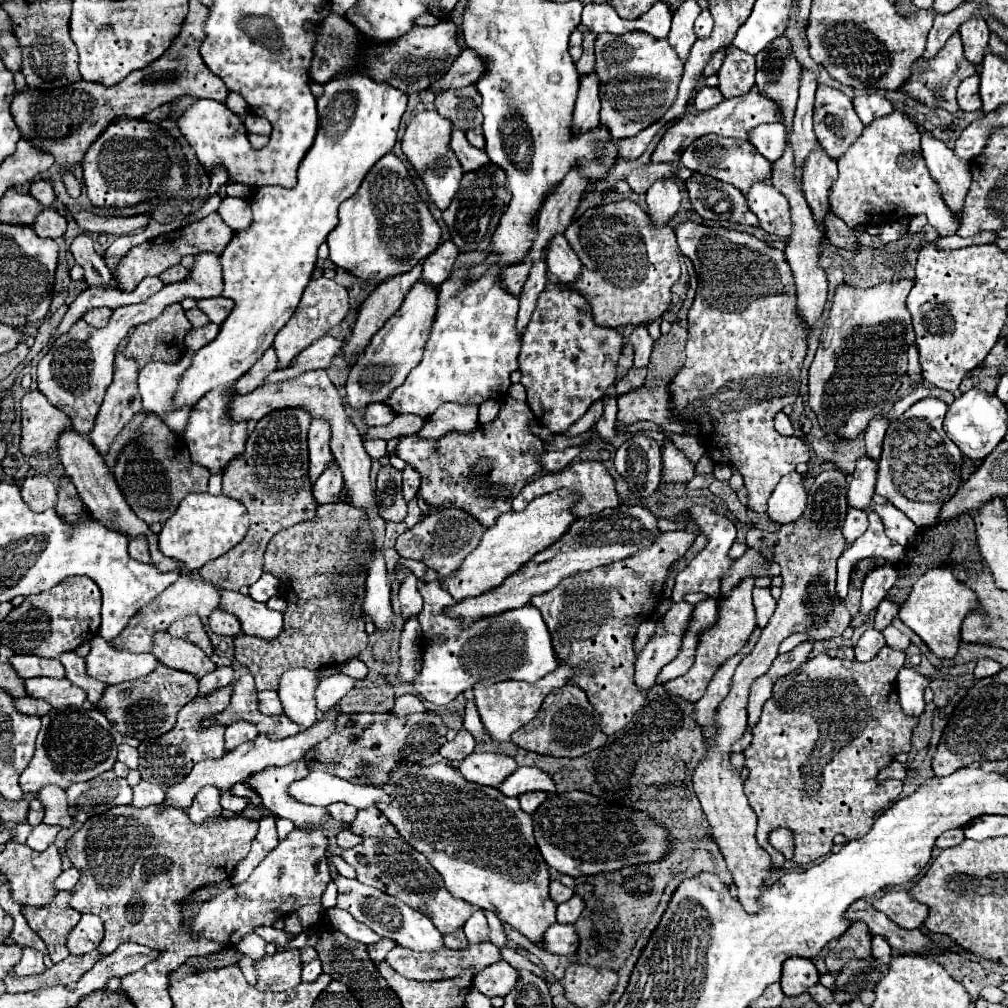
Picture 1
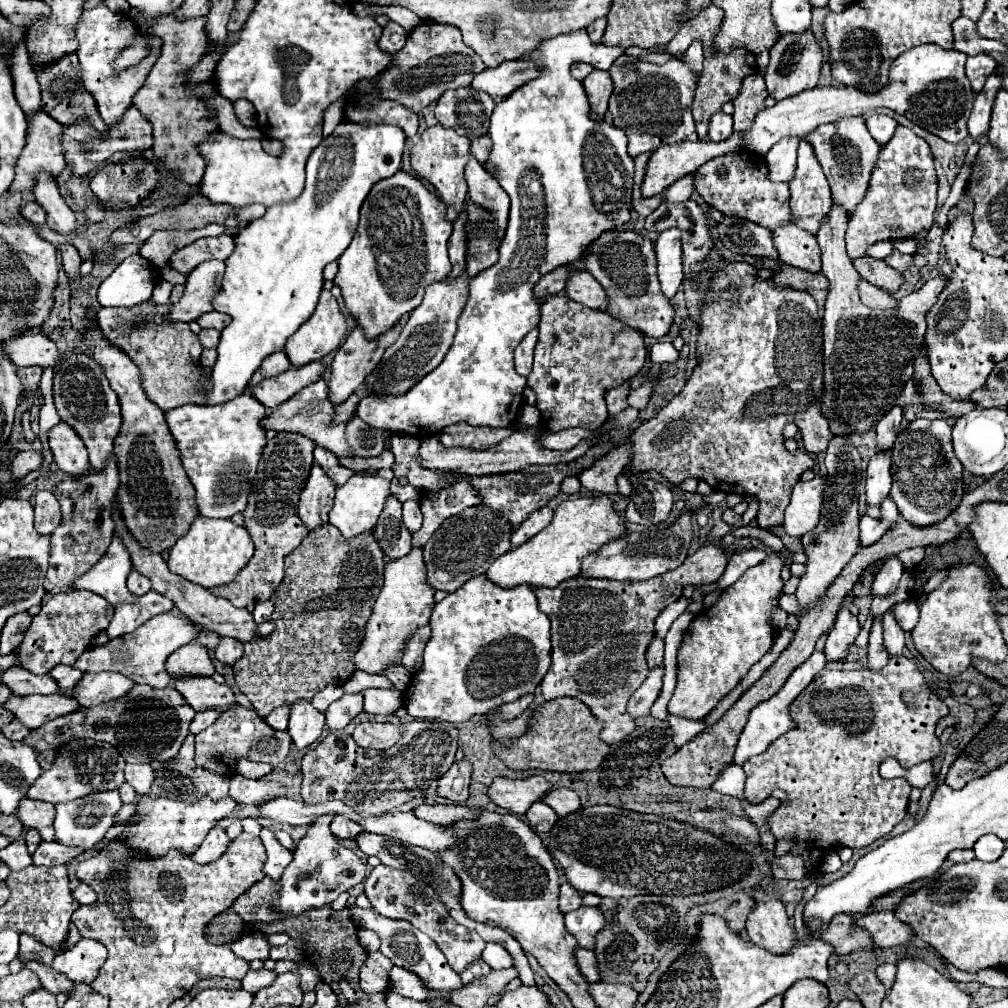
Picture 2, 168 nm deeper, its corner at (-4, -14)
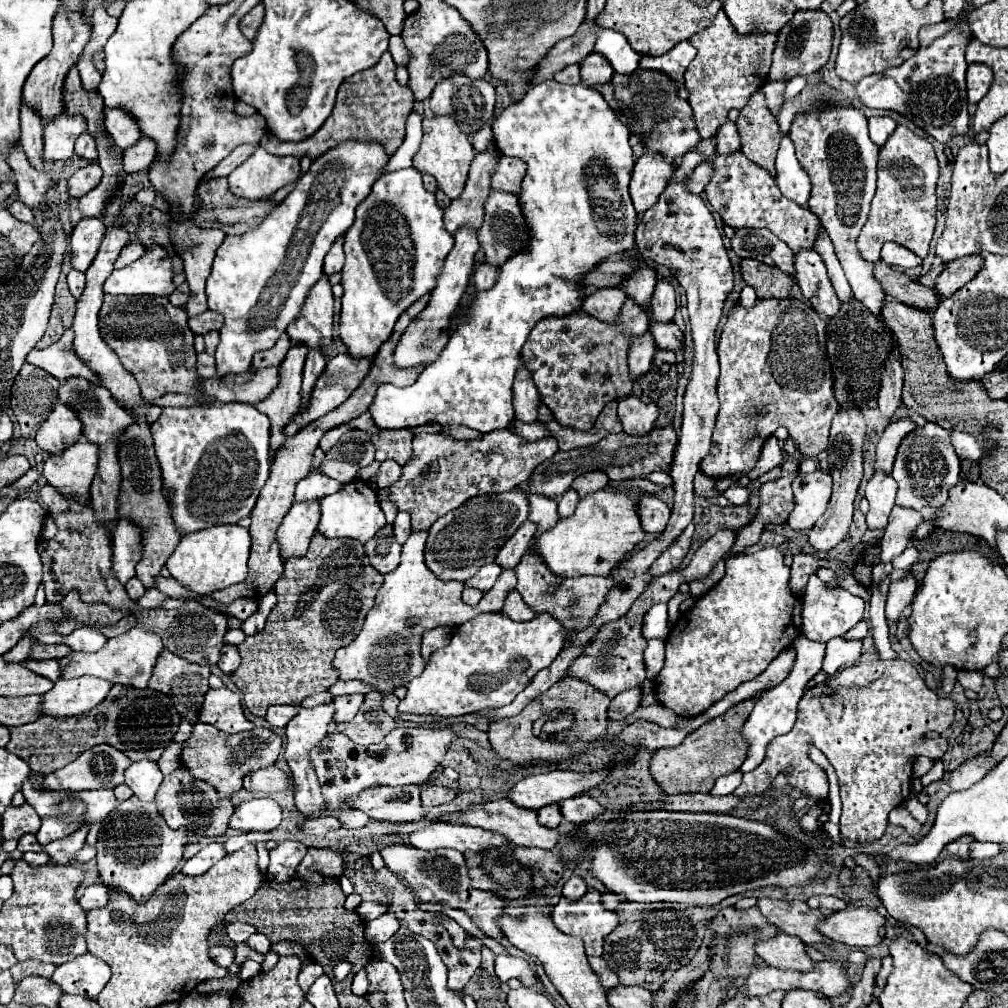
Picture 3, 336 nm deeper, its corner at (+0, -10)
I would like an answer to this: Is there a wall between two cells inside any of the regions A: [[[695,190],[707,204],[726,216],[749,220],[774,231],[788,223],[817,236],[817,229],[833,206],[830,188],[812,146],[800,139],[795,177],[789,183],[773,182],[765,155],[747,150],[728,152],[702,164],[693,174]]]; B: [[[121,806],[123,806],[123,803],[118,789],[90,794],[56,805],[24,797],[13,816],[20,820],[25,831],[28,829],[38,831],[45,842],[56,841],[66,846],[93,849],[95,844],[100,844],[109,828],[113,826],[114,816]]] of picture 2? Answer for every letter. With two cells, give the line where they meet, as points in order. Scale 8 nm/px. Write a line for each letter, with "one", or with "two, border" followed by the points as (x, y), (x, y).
A: two, border (789, 183), (789, 207), (793, 222)
B: two, border (55, 805), (52, 821), (54, 840)

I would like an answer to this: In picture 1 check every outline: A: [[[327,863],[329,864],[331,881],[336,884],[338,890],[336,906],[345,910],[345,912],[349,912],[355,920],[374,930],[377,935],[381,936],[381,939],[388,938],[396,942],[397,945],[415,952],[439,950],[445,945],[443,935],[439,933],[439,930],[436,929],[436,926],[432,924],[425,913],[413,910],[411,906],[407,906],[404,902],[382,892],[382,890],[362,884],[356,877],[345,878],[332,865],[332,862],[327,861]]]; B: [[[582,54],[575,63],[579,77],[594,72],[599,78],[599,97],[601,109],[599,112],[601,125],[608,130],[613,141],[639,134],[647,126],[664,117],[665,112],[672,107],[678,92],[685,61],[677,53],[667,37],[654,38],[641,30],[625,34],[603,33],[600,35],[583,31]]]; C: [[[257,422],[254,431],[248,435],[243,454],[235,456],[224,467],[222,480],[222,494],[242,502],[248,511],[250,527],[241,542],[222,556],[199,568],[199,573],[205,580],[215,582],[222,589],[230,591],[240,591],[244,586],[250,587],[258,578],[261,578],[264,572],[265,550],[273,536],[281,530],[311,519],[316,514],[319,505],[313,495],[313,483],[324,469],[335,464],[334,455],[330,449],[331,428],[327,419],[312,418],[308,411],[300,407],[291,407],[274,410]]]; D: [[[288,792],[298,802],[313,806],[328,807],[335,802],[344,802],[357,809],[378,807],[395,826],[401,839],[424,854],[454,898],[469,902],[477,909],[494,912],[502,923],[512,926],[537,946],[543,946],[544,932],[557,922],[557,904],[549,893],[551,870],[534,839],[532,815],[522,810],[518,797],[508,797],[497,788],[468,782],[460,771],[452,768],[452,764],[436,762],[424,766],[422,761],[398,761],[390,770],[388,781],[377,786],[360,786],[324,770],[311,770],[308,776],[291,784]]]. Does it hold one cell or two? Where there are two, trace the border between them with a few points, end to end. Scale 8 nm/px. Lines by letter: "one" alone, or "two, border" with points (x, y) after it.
A: one
B: two, border (597, 35), (593, 44), (593, 71)
C: two, border (312, 418), (306, 433), (308, 476), (312, 483)
D: two, border (375, 786), (379, 787), (390, 798), (388, 802), (378, 803), (375, 806)

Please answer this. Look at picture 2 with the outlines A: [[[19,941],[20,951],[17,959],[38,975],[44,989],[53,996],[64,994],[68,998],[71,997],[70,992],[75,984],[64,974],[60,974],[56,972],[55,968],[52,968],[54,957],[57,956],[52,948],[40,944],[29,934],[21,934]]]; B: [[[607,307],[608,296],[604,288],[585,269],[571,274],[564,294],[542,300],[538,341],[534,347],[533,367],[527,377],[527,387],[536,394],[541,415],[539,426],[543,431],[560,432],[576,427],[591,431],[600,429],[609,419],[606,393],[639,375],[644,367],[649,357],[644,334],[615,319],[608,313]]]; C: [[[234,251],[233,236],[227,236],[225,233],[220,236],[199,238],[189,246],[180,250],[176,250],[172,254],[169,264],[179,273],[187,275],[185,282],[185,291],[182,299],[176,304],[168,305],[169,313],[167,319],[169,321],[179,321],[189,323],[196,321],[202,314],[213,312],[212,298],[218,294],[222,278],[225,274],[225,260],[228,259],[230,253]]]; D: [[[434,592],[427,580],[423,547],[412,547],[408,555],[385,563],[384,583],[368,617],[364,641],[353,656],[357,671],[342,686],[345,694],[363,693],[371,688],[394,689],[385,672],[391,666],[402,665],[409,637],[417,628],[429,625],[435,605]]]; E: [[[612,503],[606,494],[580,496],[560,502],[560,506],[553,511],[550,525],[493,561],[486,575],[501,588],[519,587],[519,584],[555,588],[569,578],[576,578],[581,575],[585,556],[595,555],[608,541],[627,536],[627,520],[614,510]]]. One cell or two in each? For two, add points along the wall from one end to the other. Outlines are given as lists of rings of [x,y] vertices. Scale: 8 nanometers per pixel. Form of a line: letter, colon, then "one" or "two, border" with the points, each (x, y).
A: two, border (25, 964), (32, 957), (44, 964), (51, 965)
B: two, border (563, 294), (589, 308), (606, 311)
C: two, border (224, 261), (215, 258), (204, 259), (187, 275)
D: two, border (357, 671), (361, 670), (384, 675)
E: one

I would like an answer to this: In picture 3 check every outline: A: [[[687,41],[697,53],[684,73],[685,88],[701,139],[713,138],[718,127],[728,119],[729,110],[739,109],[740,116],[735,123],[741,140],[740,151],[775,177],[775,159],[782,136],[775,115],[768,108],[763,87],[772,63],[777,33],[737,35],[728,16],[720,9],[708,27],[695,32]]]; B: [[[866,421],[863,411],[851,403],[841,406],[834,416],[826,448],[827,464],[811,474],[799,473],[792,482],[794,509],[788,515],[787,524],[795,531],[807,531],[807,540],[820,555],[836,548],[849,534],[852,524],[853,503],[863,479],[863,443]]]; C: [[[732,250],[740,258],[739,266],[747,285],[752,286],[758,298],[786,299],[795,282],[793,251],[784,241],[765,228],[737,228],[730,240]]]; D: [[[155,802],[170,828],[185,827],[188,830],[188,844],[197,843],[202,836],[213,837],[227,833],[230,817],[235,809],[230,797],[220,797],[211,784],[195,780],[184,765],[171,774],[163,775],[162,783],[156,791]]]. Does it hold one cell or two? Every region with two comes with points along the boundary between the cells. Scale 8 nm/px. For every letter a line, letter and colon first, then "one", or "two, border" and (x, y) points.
A: two, border (762, 88), (758, 87), (739, 109)
B: two, border (825, 468), (832, 480), (830, 496), (826, 508), (808, 532)
C: two, border (740, 260), (752, 257), (793, 274)
D: one

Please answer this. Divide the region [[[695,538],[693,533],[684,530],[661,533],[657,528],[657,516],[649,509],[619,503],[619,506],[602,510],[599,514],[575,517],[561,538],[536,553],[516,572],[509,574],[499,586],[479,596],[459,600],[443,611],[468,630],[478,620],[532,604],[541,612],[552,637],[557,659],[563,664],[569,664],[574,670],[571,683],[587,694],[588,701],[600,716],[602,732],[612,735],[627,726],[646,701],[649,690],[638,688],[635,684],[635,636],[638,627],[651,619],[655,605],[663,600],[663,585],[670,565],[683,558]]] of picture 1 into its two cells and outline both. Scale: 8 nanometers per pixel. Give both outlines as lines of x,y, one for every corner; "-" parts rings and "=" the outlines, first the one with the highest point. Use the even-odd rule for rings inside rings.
619,503
619,506
602,510
599,514
575,517
561,538
542,552
536,553
516,572
509,574
499,586
492,587
492,590
487,590
479,596
464,598
450,607
445,607
444,614
461,622
461,627
468,630
478,620
527,606
533,596
552,590
564,578
606,566
611,562
631,557
638,550
647,549
659,534
661,531
657,528
657,516
640,505
=
684,530
663,532
656,537
655,542
647,549
638,550
631,557
626,557
606,566
578,572
569,578
564,578
558,586
533,596
532,606
541,612
552,637
553,649
557,659
563,664
569,664
574,670
571,683
582,688
588,701
594,707
601,719
601,730
606,735
612,735
627,726
646,701
649,690
638,688
635,684
635,666
637,654
633,643
638,627
651,619
657,603
662,602
663,585
670,565
683,558
686,551
694,543
696,536

